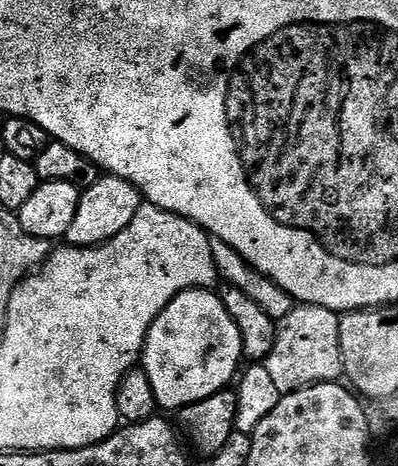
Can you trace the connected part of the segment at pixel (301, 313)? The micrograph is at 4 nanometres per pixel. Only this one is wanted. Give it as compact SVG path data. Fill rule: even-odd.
M298 304L285 316L277 321L277 336L272 352L264 363L273 383L281 395L290 394L292 391L302 390L320 382L337 381L342 375L342 353L339 346L339 328L342 325L339 315L323 306L308 306Z

